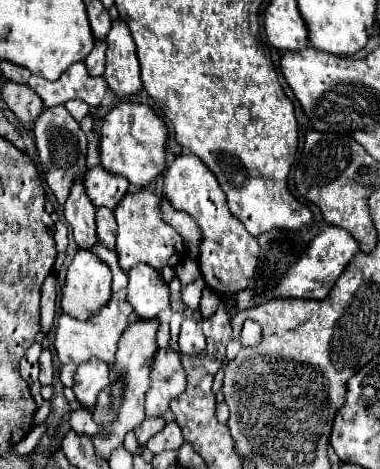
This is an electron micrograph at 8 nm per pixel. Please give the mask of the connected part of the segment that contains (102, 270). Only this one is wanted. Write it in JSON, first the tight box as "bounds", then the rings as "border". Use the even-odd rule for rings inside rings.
{"bounds":[61,250,111,320],"border":[[[79,250],[67,266],[61,308],[77,320],[87,320],[111,298],[111,270],[93,252]]]}

